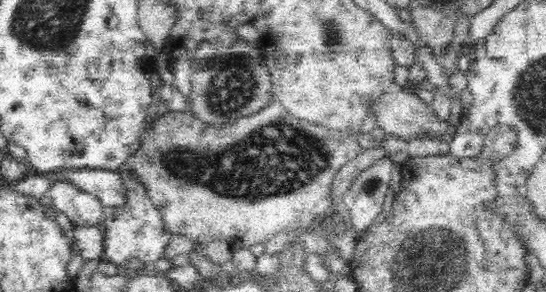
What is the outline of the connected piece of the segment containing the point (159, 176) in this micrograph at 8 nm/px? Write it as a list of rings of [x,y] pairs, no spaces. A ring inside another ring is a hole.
[[[273,102],[263,112],[222,128],[201,122],[191,110],[157,115],[142,131],[139,149],[127,157],[118,171],[134,176],[146,190],[170,234],[183,235],[197,243],[226,240],[240,249],[264,244],[279,229],[315,226],[335,204],[335,176],[361,152],[355,134],[297,119]],[[271,174],[273,182],[263,182]]]

